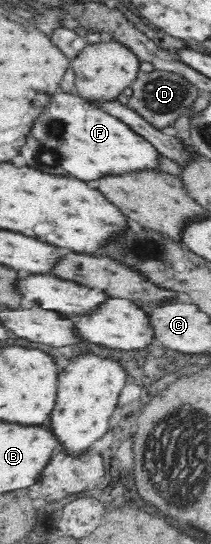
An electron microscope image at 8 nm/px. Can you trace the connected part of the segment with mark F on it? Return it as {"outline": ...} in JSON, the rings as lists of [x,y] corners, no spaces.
{"outline":[[[63,91],[36,118],[21,149],[30,167],[36,167],[44,173],[66,175],[84,181],[96,181],[108,175],[126,175],[146,169],[156,171],[160,169],[162,159],[154,144],[132,131],[124,120],[82,99],[78,93],[66,95]]]}

